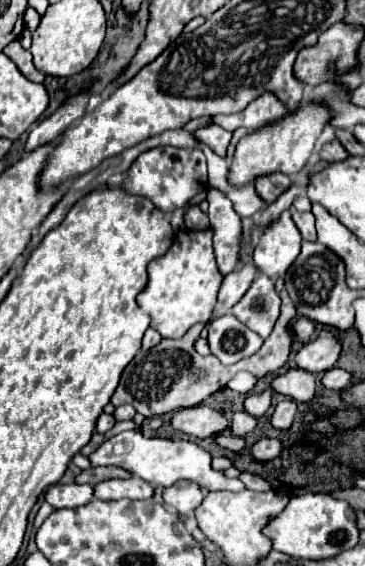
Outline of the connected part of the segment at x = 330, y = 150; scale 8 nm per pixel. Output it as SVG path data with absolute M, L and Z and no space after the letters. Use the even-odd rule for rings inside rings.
M332 139L332 141L328 141L328 143L324 143L322 147L320 147L320 159L322 161L342 161L342 159L346 159L348 157L348 153L344 151L344 147L336 141L336 139Z

